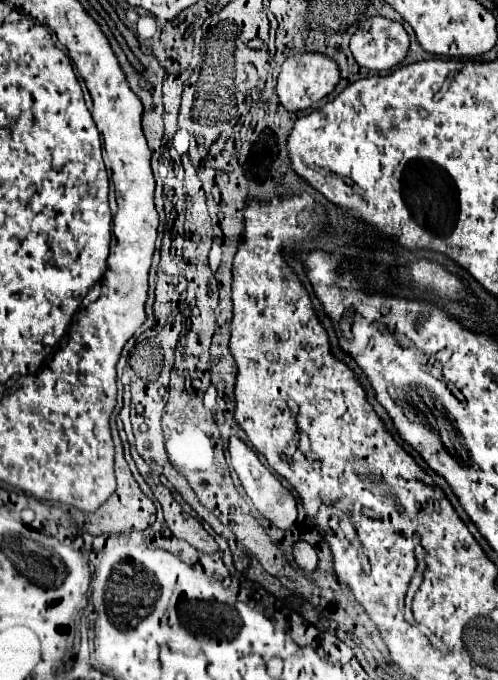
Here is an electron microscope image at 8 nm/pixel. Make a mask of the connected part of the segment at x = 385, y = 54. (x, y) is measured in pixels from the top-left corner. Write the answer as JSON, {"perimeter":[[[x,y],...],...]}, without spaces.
{"perimeter":[[[382,16],[368,18],[362,24],[352,40],[352,54],[362,68],[368,70],[390,70],[404,60],[410,40],[400,22],[386,20]]]}

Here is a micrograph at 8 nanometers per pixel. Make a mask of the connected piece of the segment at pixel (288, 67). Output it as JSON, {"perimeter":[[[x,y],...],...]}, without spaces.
{"perimeter":[[[302,52],[302,54],[288,56],[286,62],[282,64],[282,70],[278,74],[276,92],[278,92],[280,104],[288,112],[300,112],[300,110],[314,106],[324,96],[328,96],[336,84],[338,84],[338,68],[328,56],[314,54],[314,52]]]}

